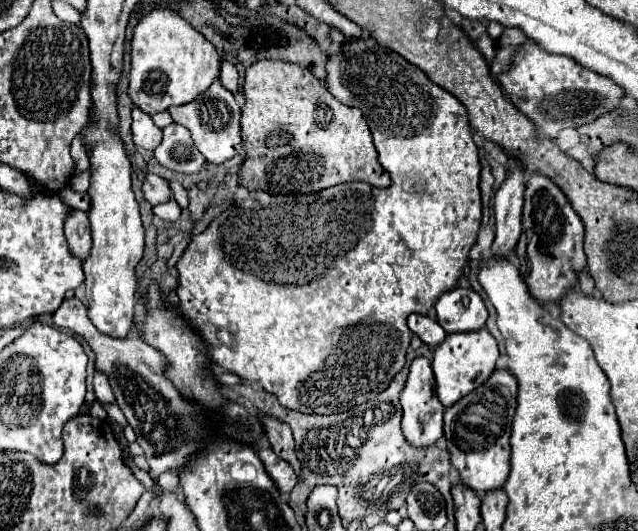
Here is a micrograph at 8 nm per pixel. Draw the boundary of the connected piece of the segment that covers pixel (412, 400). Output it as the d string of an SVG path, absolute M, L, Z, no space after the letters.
M425 357L413 359L413 363L409 367L409 379L401 391L401 407L403 407L401 431L403 431L403 437L409 445L413 445L417 449L427 449L443 437L443 411L445 411L445 407L437 401L435 377L431 371L431 363Z

